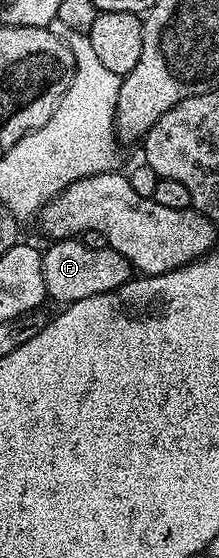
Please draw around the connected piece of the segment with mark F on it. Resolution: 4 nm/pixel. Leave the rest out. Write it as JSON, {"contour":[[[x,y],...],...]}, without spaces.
{"contour":[[[77,238],[60,239],[42,251],[42,268],[46,294],[58,305],[84,301],[84,297],[96,297],[100,293],[114,291],[132,277],[130,261],[119,251],[106,246],[104,249],[88,249]]]}

